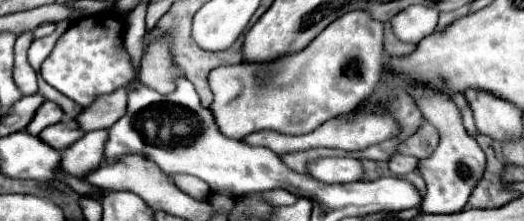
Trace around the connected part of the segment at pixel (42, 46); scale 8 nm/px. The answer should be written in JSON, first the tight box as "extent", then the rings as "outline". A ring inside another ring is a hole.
{"extent":[28,21,70,73],"outline":[[[58,21],[58,23],[56,23],[56,31],[54,31],[52,35],[42,37],[42,39],[36,39],[36,41],[30,45],[30,49],[28,49],[28,63],[32,65],[32,69],[34,69],[36,73],[40,73],[40,65],[42,65],[44,59],[52,53],[58,37],[60,37],[68,27],[70,27],[70,23]]]}

